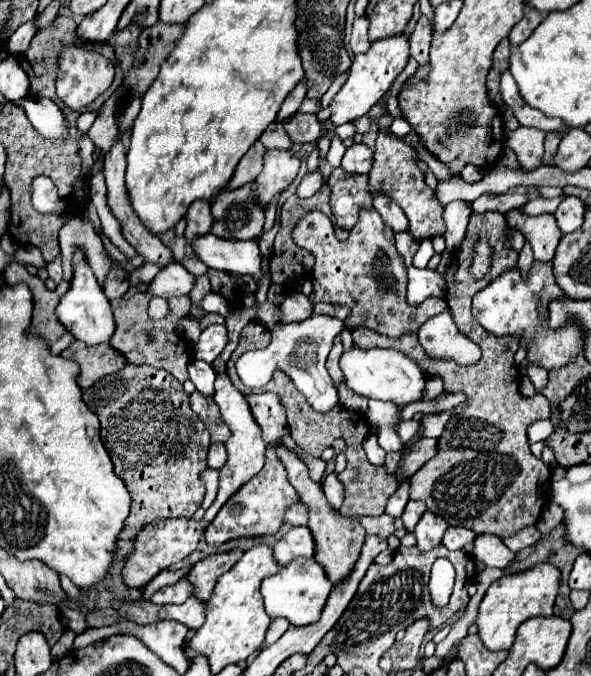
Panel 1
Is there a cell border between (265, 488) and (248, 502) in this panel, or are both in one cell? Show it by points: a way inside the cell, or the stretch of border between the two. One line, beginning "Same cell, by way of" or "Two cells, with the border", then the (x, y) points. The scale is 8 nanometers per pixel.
Same cell, by way of (253, 501)

